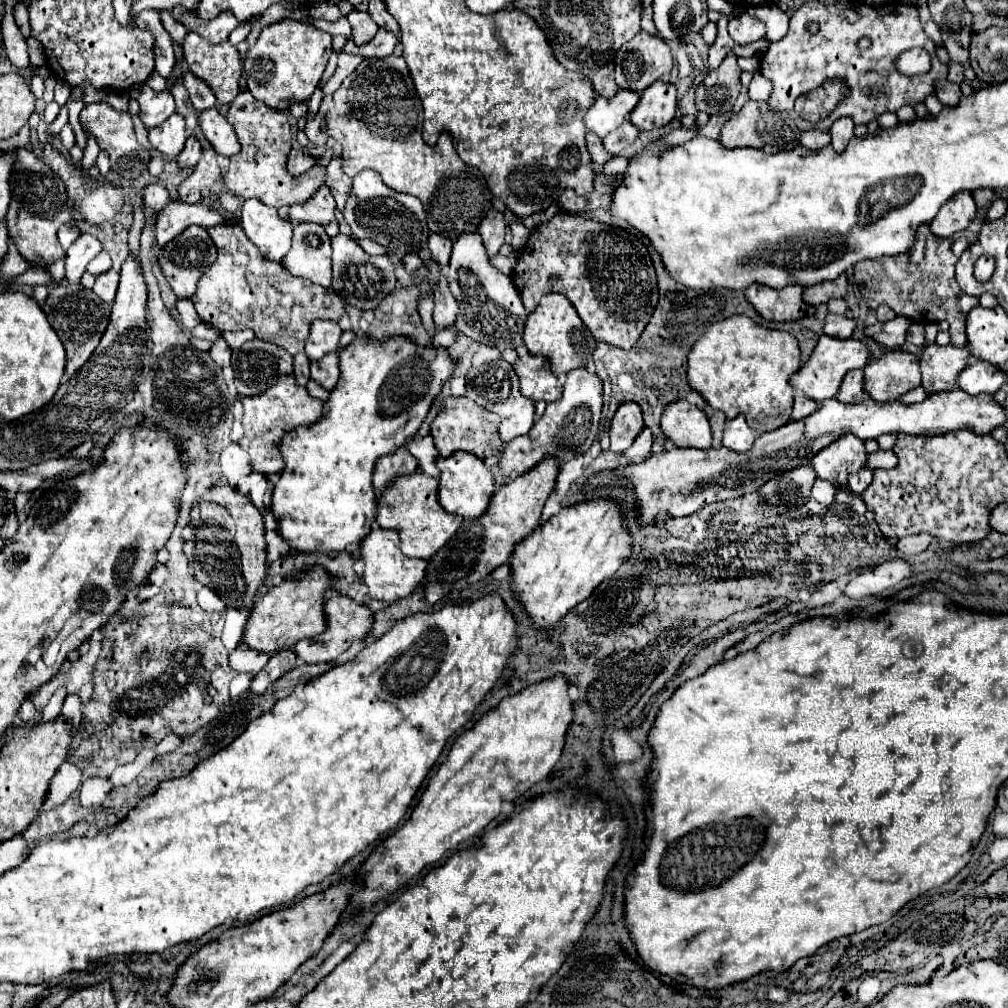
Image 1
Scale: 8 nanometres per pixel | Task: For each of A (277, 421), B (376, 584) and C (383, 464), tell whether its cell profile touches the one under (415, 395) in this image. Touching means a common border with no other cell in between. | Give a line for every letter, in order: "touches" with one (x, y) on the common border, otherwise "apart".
A: touches (294, 428)
B: touches (368, 534)
C: touches (377, 461)

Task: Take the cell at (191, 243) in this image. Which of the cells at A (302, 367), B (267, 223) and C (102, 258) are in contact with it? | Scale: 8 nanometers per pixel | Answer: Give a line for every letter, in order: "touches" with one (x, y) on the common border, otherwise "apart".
A: apart
B: apart
C: apart

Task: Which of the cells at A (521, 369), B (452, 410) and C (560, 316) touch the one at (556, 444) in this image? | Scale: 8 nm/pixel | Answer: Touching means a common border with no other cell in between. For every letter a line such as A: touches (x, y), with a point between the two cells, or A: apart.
A: touches (559, 397)
B: touches (501, 449)
C: touches (576, 368)

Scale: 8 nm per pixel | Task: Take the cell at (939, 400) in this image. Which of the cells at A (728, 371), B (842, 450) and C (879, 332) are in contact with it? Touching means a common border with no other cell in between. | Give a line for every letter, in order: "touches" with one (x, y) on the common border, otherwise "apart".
A: touches (775, 429)
B: touches (835, 440)
C: apart

